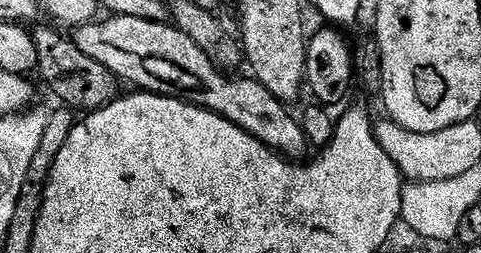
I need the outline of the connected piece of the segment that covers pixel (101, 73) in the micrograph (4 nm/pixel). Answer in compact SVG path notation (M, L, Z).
M39 27L32 31L34 49L38 49L36 71L44 78L45 85L64 102L61 104L65 108L76 113L91 113L118 98L118 80L114 73L110 73L110 69L86 57L71 38L63 39L59 30L56 32L50 27Z

